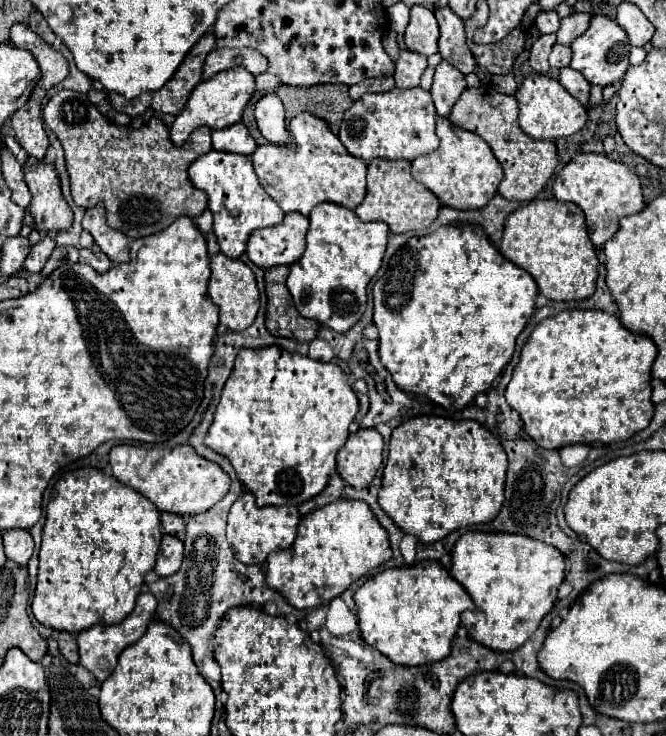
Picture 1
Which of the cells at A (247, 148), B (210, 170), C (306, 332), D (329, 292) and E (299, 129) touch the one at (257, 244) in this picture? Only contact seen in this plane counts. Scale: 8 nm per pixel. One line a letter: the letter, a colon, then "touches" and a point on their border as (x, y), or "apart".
A: apart
B: touches (263, 227)
C: touches (278, 265)
D: touches (305, 244)
E: touches (299, 213)

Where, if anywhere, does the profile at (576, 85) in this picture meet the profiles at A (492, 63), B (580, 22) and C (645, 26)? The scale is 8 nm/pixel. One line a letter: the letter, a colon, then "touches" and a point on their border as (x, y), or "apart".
A: apart
B: apart
C: apart

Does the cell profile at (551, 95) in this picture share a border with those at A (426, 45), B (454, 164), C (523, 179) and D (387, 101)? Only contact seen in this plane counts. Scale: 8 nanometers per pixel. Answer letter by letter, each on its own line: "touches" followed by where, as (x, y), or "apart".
A: apart
B: apart
C: touches (523, 130)
D: apart

